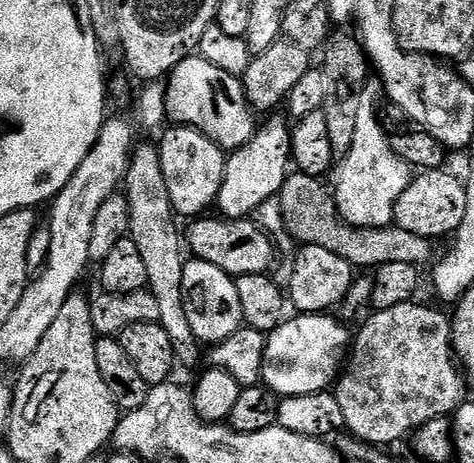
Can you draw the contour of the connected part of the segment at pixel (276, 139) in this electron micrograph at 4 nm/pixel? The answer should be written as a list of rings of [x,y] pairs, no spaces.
[[[272,115],[259,126],[255,135],[240,149],[227,154],[224,163],[224,178],[214,202],[220,208],[219,216],[229,221],[248,219],[266,202],[273,200],[284,186],[290,175],[292,159],[292,131],[289,122],[283,116]]]

